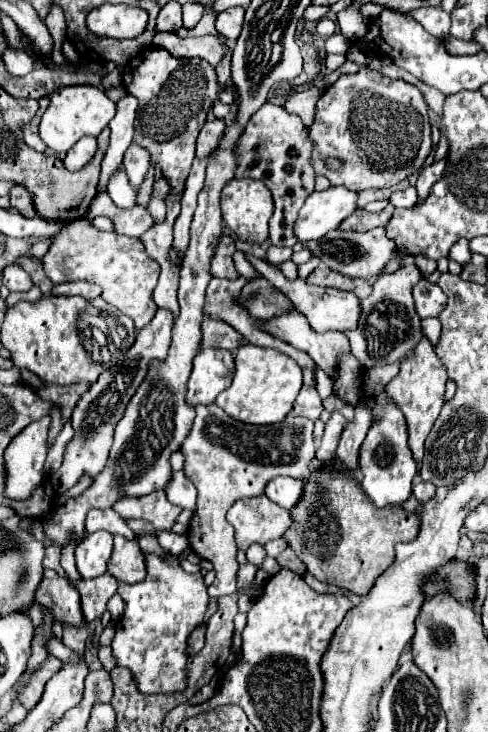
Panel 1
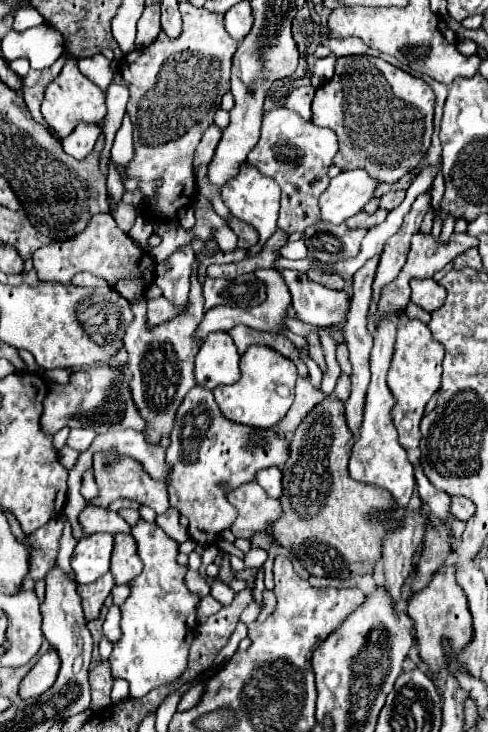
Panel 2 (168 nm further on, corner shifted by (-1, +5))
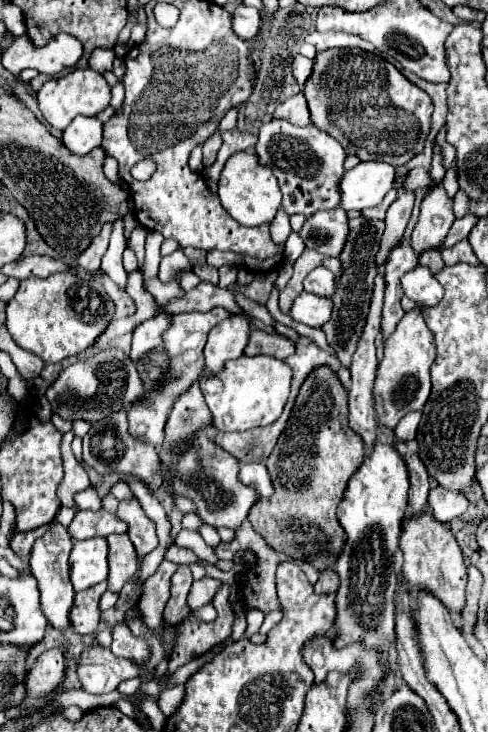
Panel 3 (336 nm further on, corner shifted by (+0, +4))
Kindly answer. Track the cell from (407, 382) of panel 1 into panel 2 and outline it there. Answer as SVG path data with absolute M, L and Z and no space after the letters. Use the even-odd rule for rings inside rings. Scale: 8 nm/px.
M406 319L398 327L394 355L392 355L392 363L390 363L390 371L388 371L388 387L396 401L390 415L394 419L394 427L398 429L398 435L400 435L400 445L404 449L418 447L418 443L420 443L418 425L420 425L426 403L440 387L442 359L444 359L444 347L440 341L436 341L432 337L426 323L422 323L420 319Z

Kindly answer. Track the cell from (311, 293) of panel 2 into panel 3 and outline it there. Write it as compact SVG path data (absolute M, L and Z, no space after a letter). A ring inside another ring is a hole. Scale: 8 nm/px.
M301 292L301 302L293 302L291 318L307 324L307 326L323 326L329 322L329 316L333 312L333 300L325 296L313 296L309 292Z

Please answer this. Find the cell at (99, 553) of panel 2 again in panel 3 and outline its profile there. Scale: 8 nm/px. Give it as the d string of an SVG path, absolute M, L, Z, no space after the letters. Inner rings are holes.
M89 538L75 542L69 556L69 572L75 592L87 590L107 578L107 540Z

